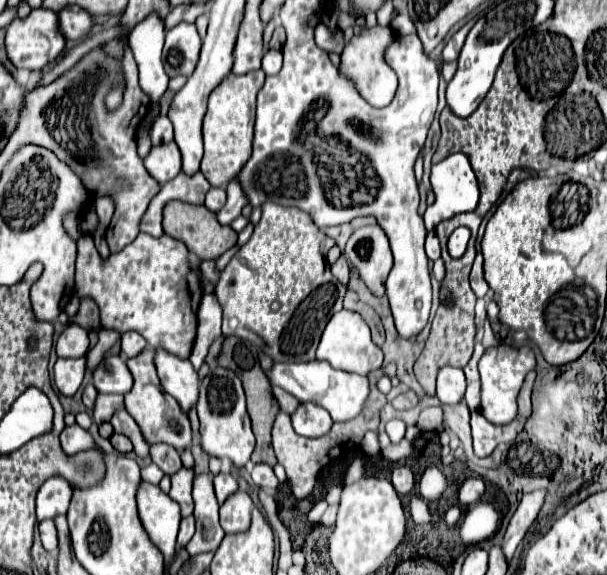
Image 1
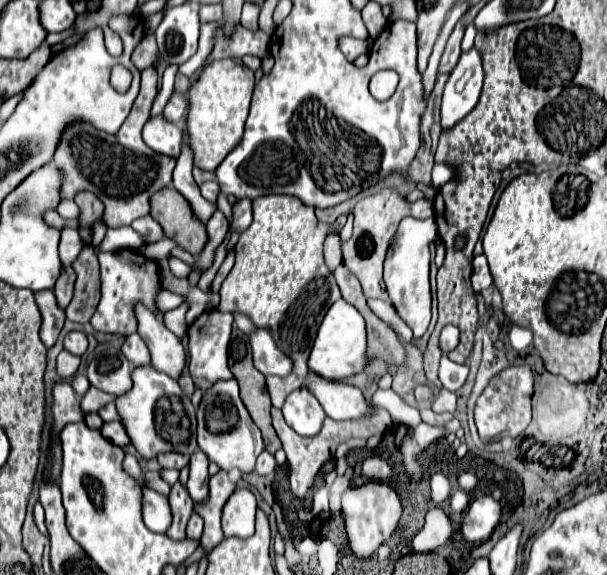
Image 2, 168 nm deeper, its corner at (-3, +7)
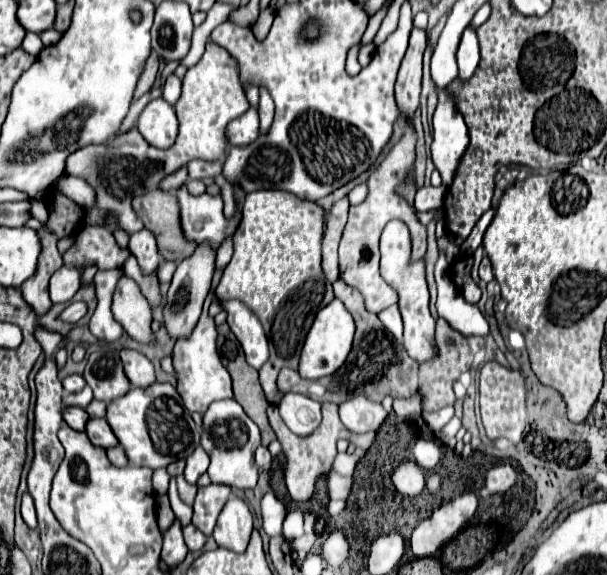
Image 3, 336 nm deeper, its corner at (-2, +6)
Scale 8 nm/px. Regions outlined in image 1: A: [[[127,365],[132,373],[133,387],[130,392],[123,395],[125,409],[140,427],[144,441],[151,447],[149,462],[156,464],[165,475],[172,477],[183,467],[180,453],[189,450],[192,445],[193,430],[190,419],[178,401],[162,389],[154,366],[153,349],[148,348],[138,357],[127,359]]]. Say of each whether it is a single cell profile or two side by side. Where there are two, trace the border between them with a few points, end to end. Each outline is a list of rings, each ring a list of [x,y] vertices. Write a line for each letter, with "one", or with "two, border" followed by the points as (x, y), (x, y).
A: two, border (151, 447), (157, 442), (167, 443), (179, 453)

